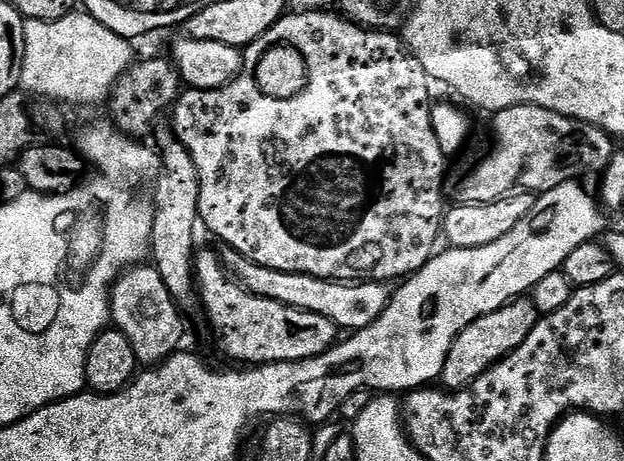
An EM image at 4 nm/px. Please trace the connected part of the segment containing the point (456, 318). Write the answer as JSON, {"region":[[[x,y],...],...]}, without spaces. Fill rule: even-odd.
{"region":[[[569,181],[549,189],[535,200],[528,215],[520,219],[520,223],[516,223],[508,235],[500,235],[496,243],[471,249],[447,248],[446,253],[439,252],[431,257],[419,273],[405,278],[397,286],[399,289],[393,290],[386,310],[374,322],[351,332],[347,341],[339,340],[327,353],[322,354],[322,409],[308,410],[304,414],[305,420],[310,423],[328,420],[357,389],[380,389],[376,391],[386,395],[402,395],[437,382],[444,371],[448,351],[464,327],[529,294],[534,285],[544,279],[544,275],[559,272],[576,247],[595,240],[599,236],[597,233],[601,234],[607,228],[597,203],[580,186],[578,181]]]}

